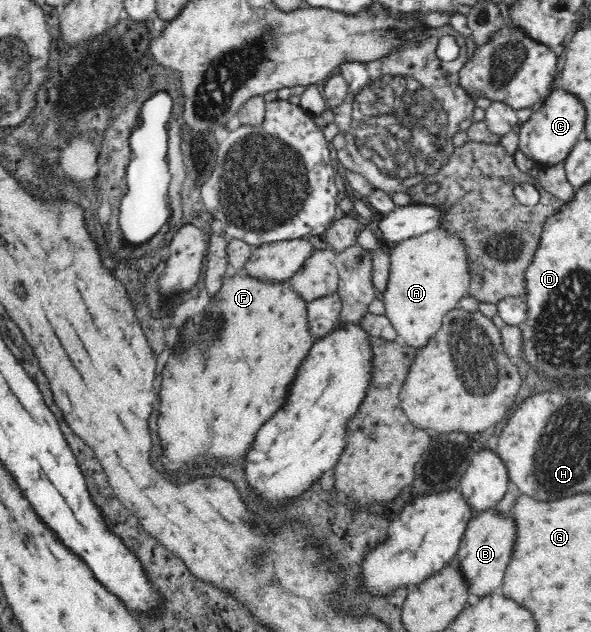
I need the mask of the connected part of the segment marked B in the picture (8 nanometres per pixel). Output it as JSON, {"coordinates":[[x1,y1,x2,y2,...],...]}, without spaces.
{"coordinates":[[494,508,478,511,466,526,462,542,459,544,456,557,452,560,454,567,462,571,468,583,468,596,473,600,491,595,501,594,504,586,504,574,512,560,514,544,518,538,516,521,512,517,498,513]]}

